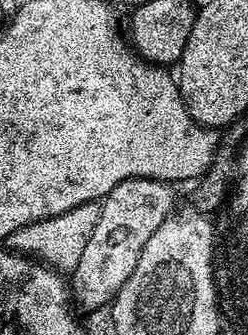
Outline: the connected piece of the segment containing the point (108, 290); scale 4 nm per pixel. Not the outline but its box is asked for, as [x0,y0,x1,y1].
[70,178,176,310]

